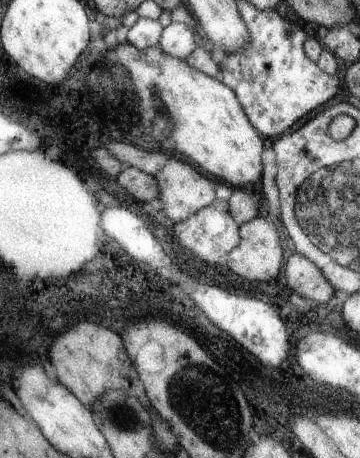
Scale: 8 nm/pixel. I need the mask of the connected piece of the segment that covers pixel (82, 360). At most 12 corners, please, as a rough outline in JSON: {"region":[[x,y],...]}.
{"region":[[80,320],[50,348],[56,378],[91,408],[108,388],[152,407],[114,330]]}

